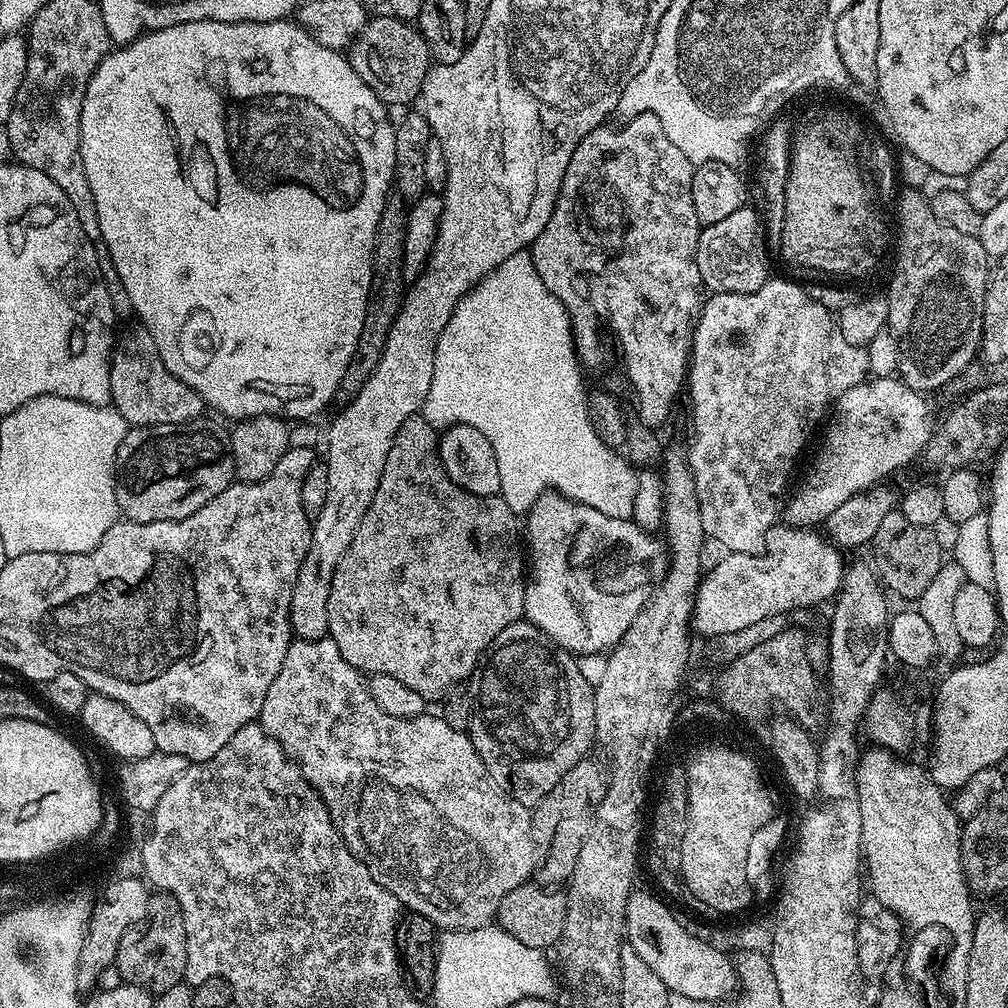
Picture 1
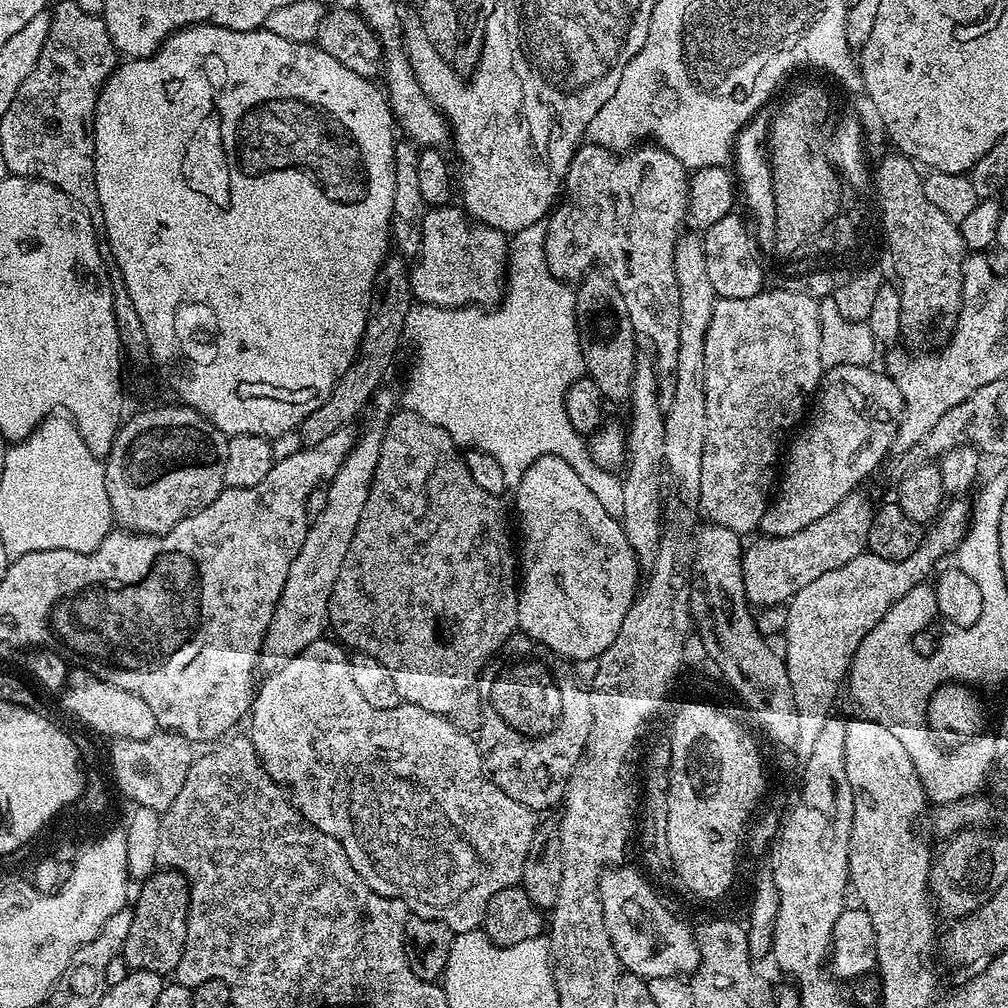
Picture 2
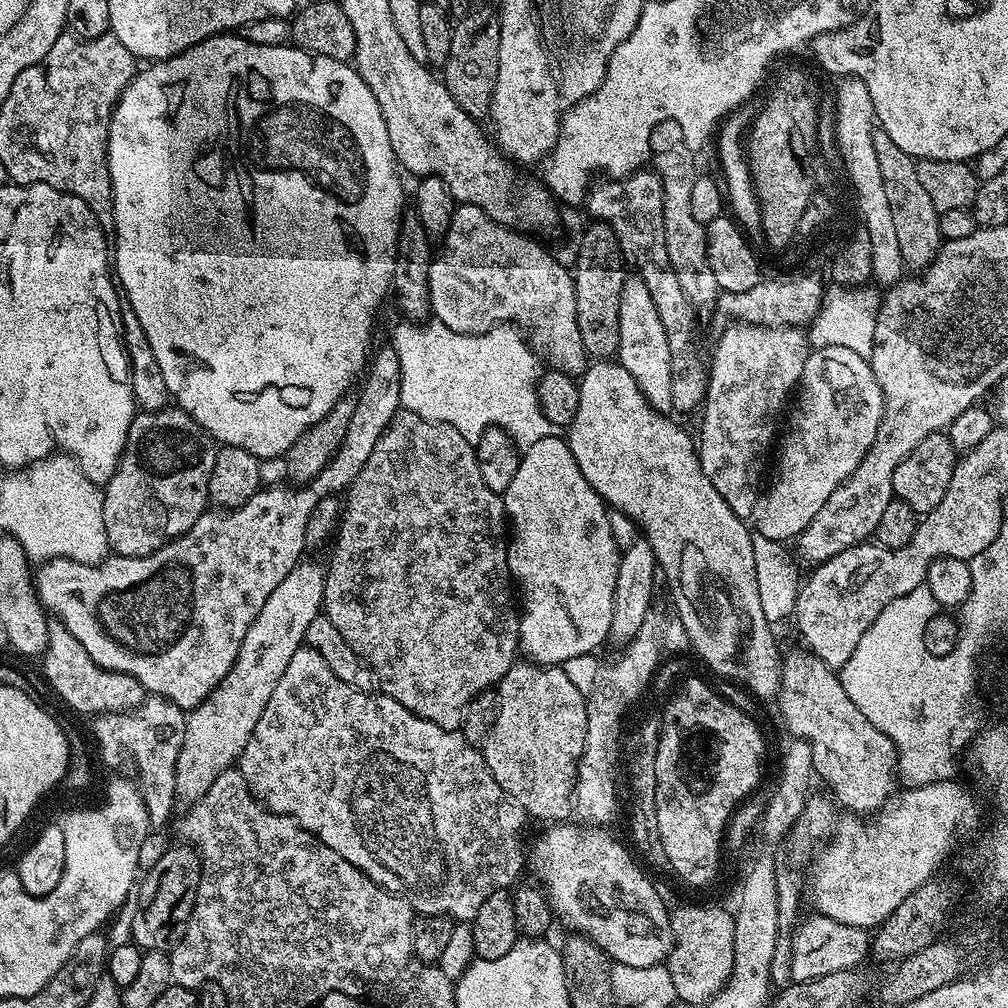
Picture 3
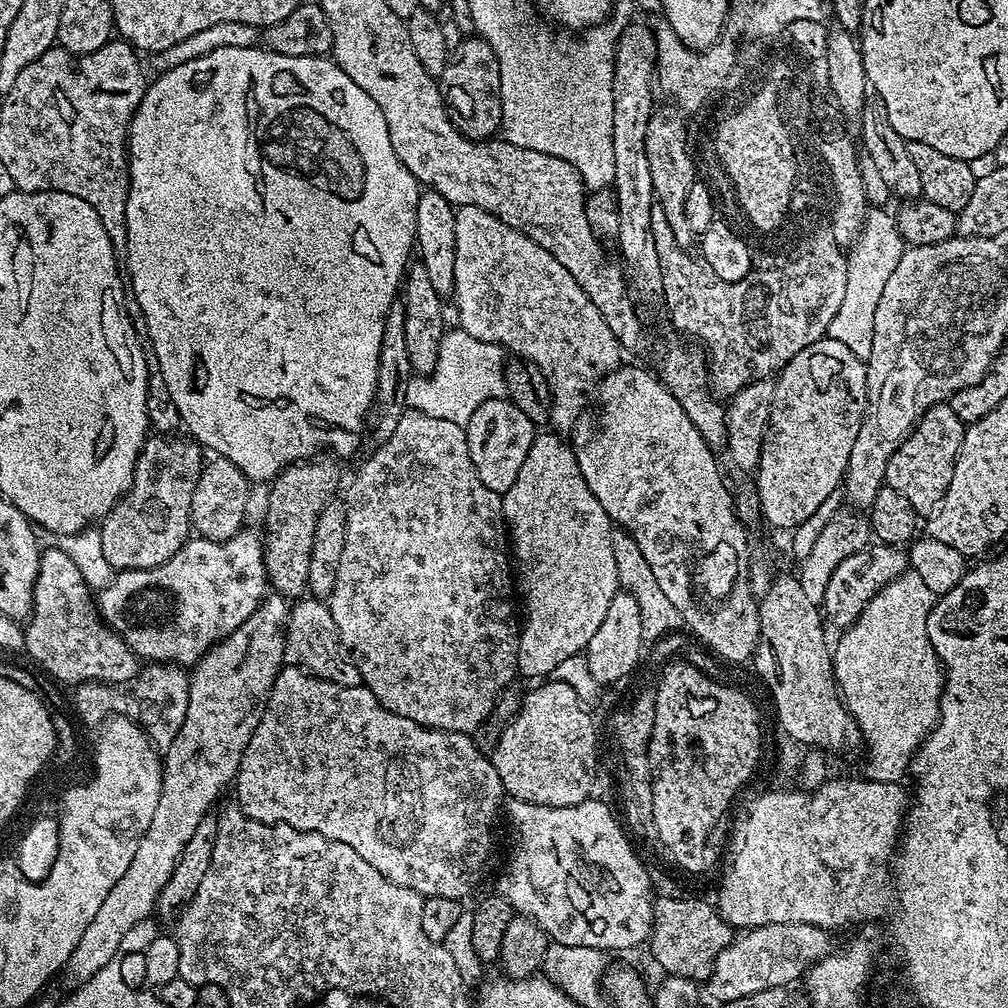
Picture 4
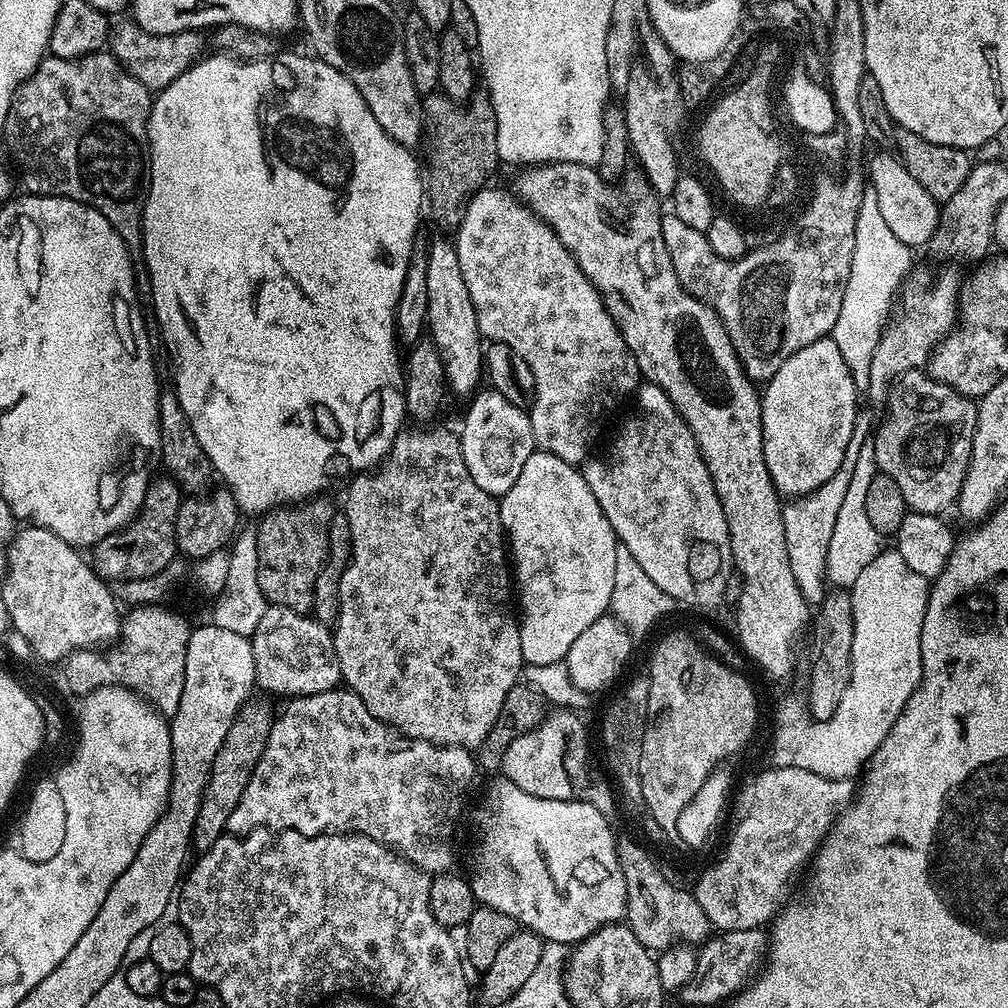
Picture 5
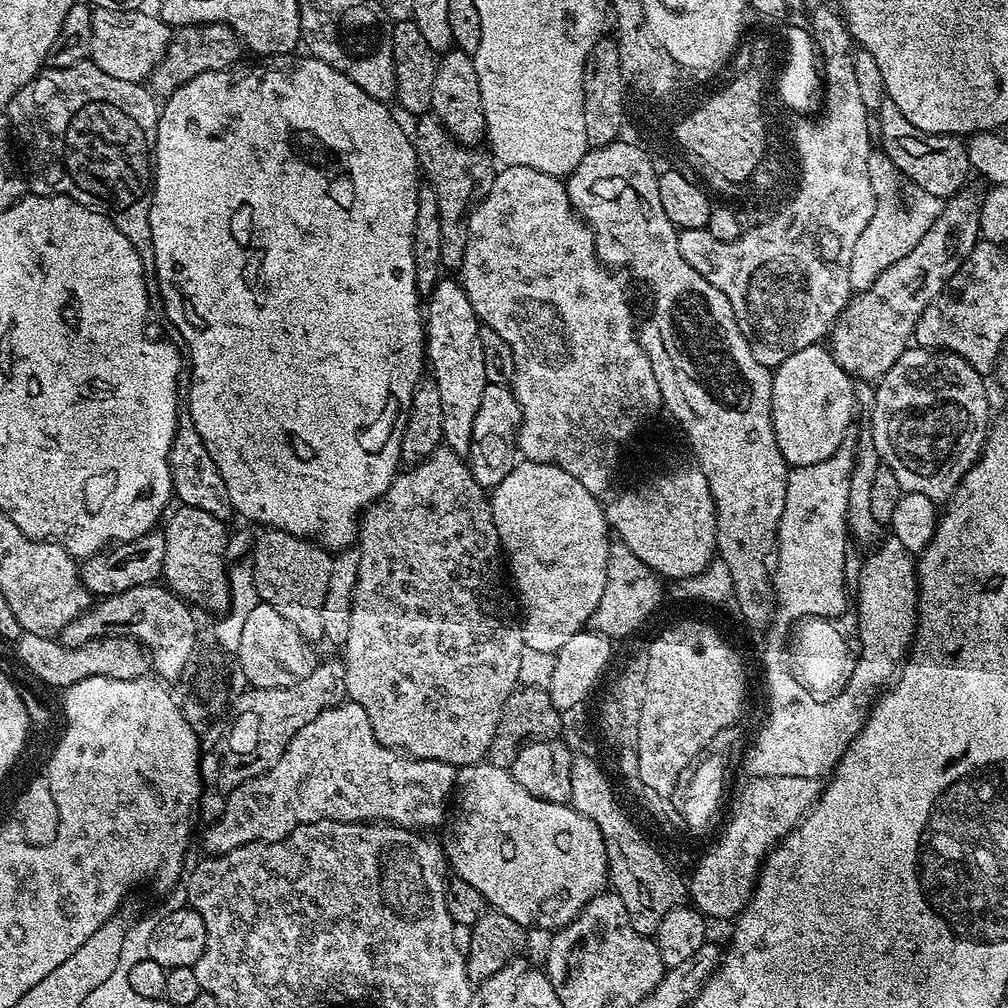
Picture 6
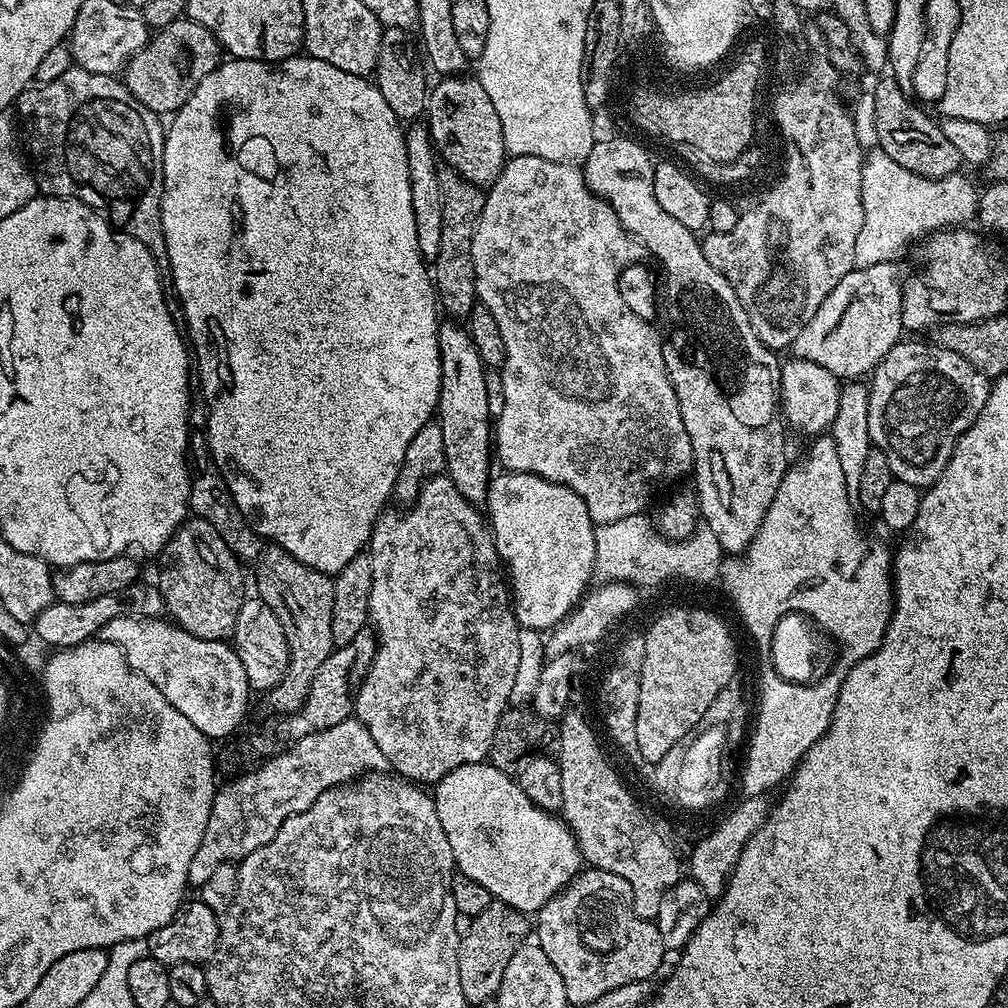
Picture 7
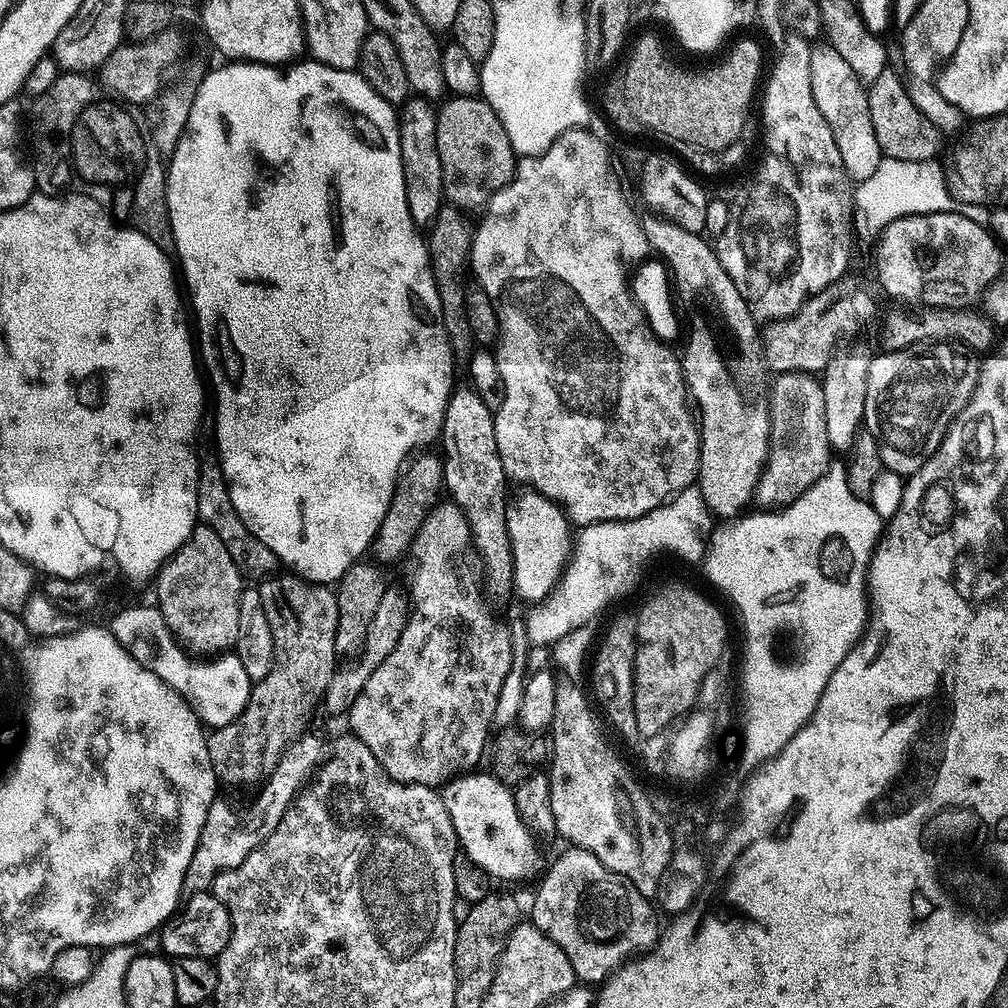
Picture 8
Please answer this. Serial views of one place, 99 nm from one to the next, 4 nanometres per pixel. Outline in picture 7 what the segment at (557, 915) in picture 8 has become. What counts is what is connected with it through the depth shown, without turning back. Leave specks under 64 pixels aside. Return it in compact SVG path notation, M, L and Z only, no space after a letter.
M591 866L577 872L557 896L551 896L535 913L534 936L540 948L546 950L546 958L554 962L554 970L562 974L562 986L566 986L566 998L572 1006L587 1006L602 998L602 994L610 994L627 984L648 982L666 955L656 923L644 920L634 910L630 882L626 882L626 878L618 878L618 874Z

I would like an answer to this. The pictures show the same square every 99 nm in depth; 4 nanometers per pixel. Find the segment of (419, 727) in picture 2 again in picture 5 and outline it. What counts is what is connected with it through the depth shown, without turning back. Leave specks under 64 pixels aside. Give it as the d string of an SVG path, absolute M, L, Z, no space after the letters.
M351 690L293 696L284 713L272 722L266 750L252 771L242 798L230 815L227 831L247 834L257 828L300 832L303 836L355 834L377 840L401 853L421 872L453 871L456 860L456 823L468 800L468 787L476 780L478 760L467 748L431 744L403 736L366 710Z

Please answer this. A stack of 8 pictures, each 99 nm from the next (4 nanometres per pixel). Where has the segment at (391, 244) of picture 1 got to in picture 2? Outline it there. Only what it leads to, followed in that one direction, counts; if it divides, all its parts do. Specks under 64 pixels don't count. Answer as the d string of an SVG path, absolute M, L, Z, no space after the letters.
M399 254L385 256L372 287L372 297L366 314L366 330L362 330L360 339L360 351L346 374L342 374L342 378L334 382L330 398L326 398L326 402L322 402L322 406L318 406L314 414L310 414L300 423L298 431L305 445L322 442L326 434L334 434L334 430L349 427L353 423L352 419L363 408L369 407L372 397L385 383L384 372L390 371L396 360L400 335L405 335L406 332L406 314L412 309L413 303L409 263Z

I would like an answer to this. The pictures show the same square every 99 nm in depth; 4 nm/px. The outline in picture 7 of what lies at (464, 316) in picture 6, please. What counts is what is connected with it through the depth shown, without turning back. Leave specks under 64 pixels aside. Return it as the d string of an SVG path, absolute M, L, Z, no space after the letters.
M444 322L441 323L440 333L436 337L442 366L438 423L442 430L442 446L446 446L446 475L469 502L480 506L488 499L488 485L494 472L494 418L490 414L490 402L486 398L486 369L482 358L478 358L478 350L467 327L456 322Z

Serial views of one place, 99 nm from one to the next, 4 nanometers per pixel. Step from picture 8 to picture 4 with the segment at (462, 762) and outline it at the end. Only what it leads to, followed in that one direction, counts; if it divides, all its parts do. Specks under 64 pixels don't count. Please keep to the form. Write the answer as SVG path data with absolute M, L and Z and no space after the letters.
M408 408L398 418L394 434L379 441L380 449L357 470L348 493L343 493L342 496L346 506L346 547L342 550L338 579L334 582L334 590L326 603L334 618L334 626L338 626L340 645L348 653L352 664L358 666L363 687L372 691L382 707L402 718L410 718L410 722L436 728L439 732L472 734L492 713L500 691L515 681L512 679L517 679L521 625L518 623L518 616L516 620L516 604L512 601L514 568L508 553L510 533L504 522L504 502L501 493L482 486L482 478L478 478L474 462L470 462L470 446L466 442L464 430L465 425L446 422L446 418L430 418L430 414Z

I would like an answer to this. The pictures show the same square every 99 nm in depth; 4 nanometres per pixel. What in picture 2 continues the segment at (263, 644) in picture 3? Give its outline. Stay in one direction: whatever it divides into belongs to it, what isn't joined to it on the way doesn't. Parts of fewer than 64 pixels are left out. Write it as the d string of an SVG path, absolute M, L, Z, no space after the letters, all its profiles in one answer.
M380 426L361 431L350 454L346 454L346 462L342 462L338 474L328 481L326 506L322 514L311 517L302 550L298 550L290 566L274 618L264 632L262 652L265 657L273 656L276 662L283 661L306 650L310 642L321 639L329 631L330 594L334 590L334 582L338 582L338 570L342 570L346 550L350 550L350 538L354 538L354 530L358 530L358 518L362 518L362 506L366 506L366 494L370 494L383 437L384 429Z

